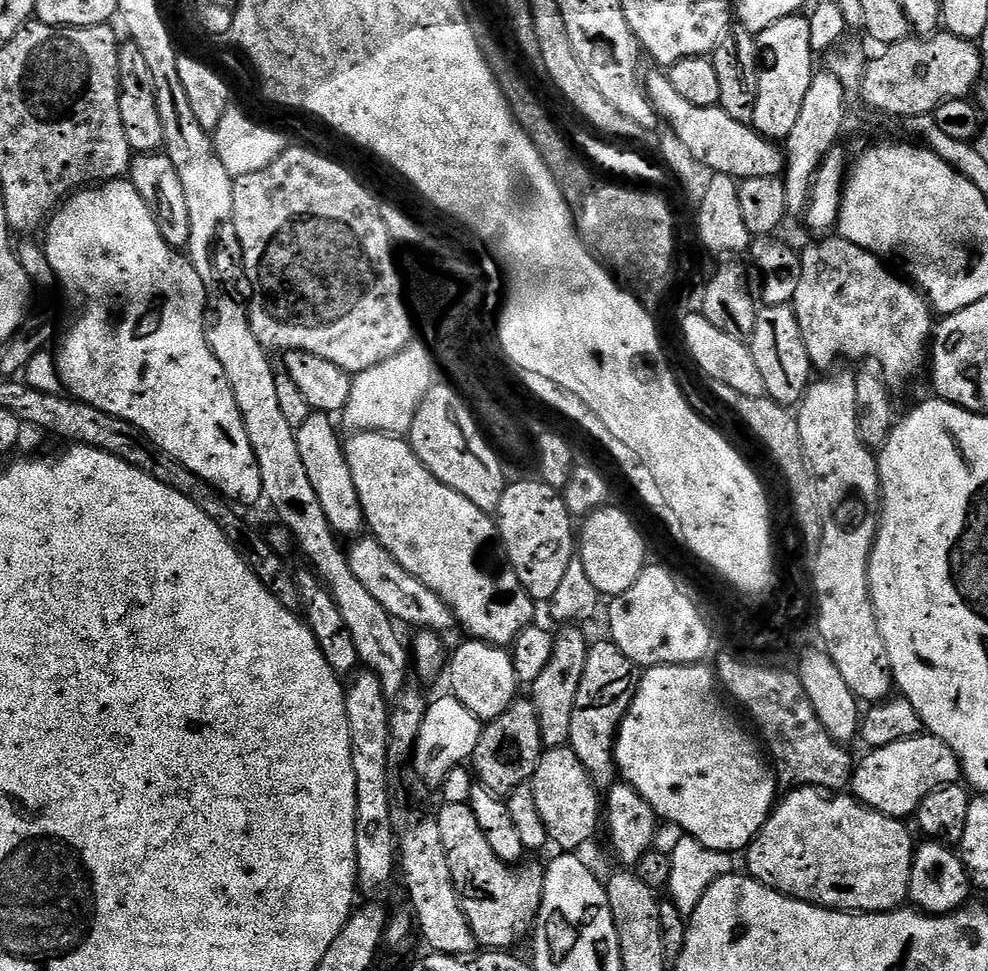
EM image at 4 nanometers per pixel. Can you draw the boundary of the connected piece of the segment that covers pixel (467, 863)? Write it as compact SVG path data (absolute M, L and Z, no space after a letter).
M444 804L441 812L435 813L438 822L438 830L442 830L442 846L446 846L446 858L450 862L450 874L456 887L456 893L460 899L462 910L466 914L466 922L470 922L470 930L476 938L477 945L484 950L512 950L515 944L524 935L533 931L536 922L536 912L524 912L520 903L524 896L532 896L532 900L539 902L544 889L544 877L541 875L541 865L521 863L513 866L502 862L490 845L486 843L486 834L478 826L474 819L474 810L467 804Z

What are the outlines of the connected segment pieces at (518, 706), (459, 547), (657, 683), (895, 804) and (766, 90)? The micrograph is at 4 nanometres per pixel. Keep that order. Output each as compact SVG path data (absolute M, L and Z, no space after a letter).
M518 698L505 712L498 714L498 718L487 721L483 725L480 737L478 738L478 746L474 750L470 764L474 769L475 779L479 783L487 786L494 795L507 798L514 790L518 790L518 786L531 781L544 749L542 730L538 730L538 714L534 710L531 699Z
M352 432L343 441L344 457L350 466L350 474L354 474L354 487L358 489L358 498L362 502L364 522L367 531L375 536L376 541L394 557L405 570L418 582L430 586L434 594L438 594L452 611L455 623L468 631L467 635L474 640L484 640L487 644L511 646L515 644L518 634L526 630L528 625L537 619L537 601L522 586L515 572L505 570L495 580L480 565L484 556L484 548L488 548L498 540L496 521L489 513L483 512L470 498L458 494L458 490L450 490L414 454L407 439L386 432Z
M700 662L695 664L662 664L659 668L647 669L639 677L632 704L628 707L628 713L624 715L624 720L620 724L620 732L616 736L616 767L623 783L628 784L634 790L638 790L638 794L642 794L642 798L646 798L646 802L650 802L650 806L655 810L661 821L669 820L670 823L677 824L683 835L694 837L698 842L702 842L702 846L706 846L710 850L739 854L739 852L743 853L751 844L752 839L760 833L762 826L768 820L769 814L772 813L778 800L778 795L776 796L778 781L769 761L765 757L765 761L760 757L755 742L744 733L743 726L728 713L727 706L720 701L722 692L718 687L713 669L711 667L703 668L704 666Z
M921 734L902 742L890 742L890 746L873 748L869 756L859 757L852 773L851 795L865 808L886 814L895 820L907 821L915 817L922 798L947 784L960 784L962 773L960 759L942 738Z
M804 14L787 16L774 26L758 33L758 48L762 53L762 67L758 78L758 102L754 106L752 127L773 142L787 141L790 130L798 122L798 113L806 99L806 90L814 75L810 44L809 17Z

